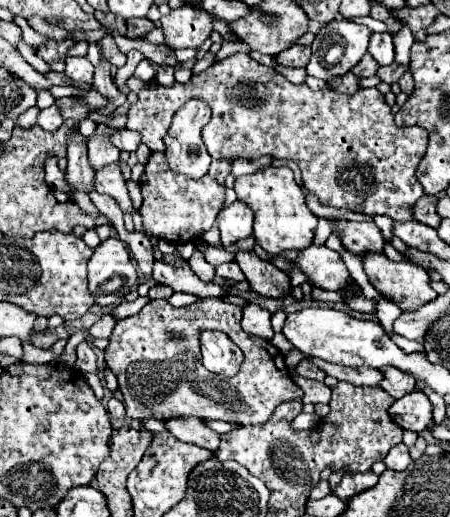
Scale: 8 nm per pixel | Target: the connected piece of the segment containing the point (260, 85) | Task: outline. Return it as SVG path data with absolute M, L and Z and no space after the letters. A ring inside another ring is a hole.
M235 54L215 62L201 74L193 74L185 84L173 82L173 86L161 86L155 82L151 88L143 88L139 92L139 102L131 104L129 108L127 128L139 132L143 136L143 144L151 152L165 152L163 136L167 134L177 108L181 108L181 104L185 104L189 98L203 98L213 110L213 118L205 126L205 148L211 158L225 158L231 162L237 158L255 160L261 156L293 160L303 172L303 184L319 196L321 204L347 208L369 216L383 214L393 220L413 220L413 204L423 194L423 186L417 182L415 170L427 150L427 132L419 126L399 128L393 120L391 108L385 104L385 98L377 88L363 88L353 96L331 90L315 92L307 84L291 84L285 76L255 62L247 54ZM243 84L249 88L249 92L255 90L255 98L237 96L245 92L241 90Z

